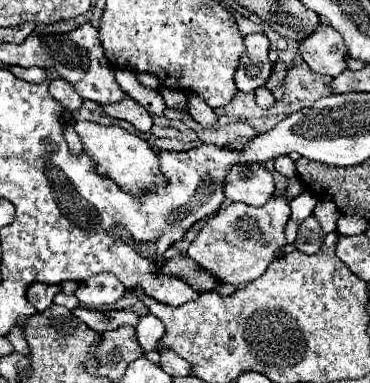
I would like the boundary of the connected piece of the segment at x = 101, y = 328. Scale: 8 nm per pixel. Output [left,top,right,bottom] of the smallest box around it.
[73,309,139,333]

